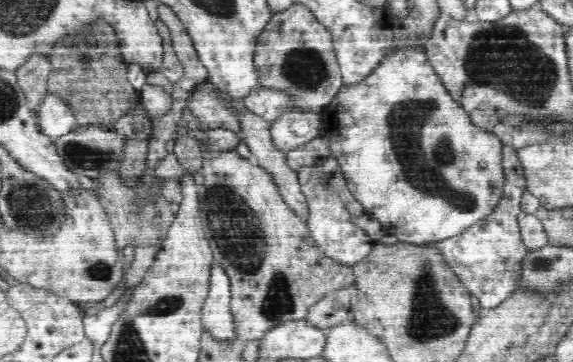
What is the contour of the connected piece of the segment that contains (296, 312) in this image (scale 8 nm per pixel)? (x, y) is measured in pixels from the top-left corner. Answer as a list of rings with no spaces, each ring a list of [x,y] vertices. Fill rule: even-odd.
[[[187,105],[182,109],[182,129],[199,144],[204,157],[201,169],[204,181],[198,188],[199,218],[214,266],[221,268],[230,281],[230,306],[237,323],[239,344],[255,341],[277,322],[305,319],[311,307],[328,291],[354,283],[353,267],[322,250],[305,221],[286,203],[279,184],[275,182],[274,172],[253,158],[243,157],[236,148],[214,147],[206,124]]]

